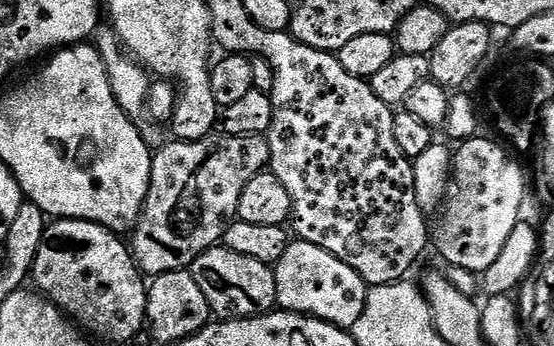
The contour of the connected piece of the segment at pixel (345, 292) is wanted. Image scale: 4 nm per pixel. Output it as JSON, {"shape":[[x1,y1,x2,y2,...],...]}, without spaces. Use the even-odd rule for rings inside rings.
{"shape":[[288,242,285,253,274,264,273,270,277,281,277,304,282,310,350,329,365,309,369,290,367,282,333,253,317,245]]}

